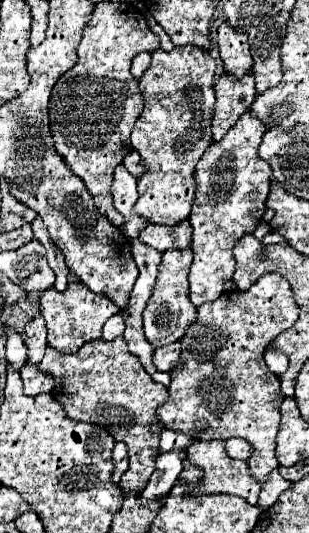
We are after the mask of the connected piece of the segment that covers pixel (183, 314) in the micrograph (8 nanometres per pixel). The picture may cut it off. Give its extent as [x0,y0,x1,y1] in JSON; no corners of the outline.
[144,249,196,347]

